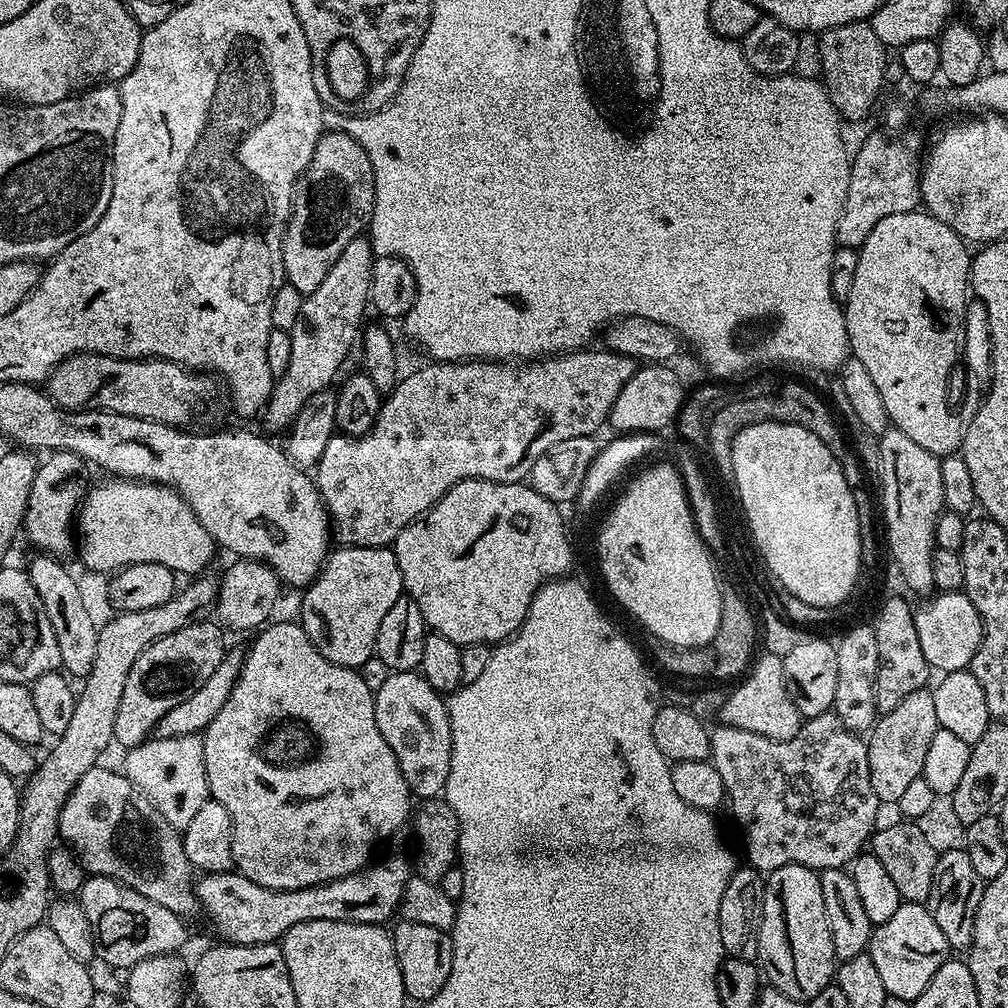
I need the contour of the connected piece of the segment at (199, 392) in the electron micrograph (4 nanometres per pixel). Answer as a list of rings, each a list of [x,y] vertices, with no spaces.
[[[77,352],[48,375],[46,391],[68,412],[117,412],[185,430],[215,429],[223,425],[224,415],[230,412],[225,385],[215,375],[155,358],[120,360],[96,352]]]

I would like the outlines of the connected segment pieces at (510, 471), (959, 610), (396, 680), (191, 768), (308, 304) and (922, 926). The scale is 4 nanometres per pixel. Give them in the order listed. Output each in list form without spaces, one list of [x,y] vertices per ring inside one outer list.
[[[577,350],[574,352],[565,352],[547,358],[537,358],[527,362],[493,362],[490,360],[466,360],[463,362],[428,362],[425,368],[420,368],[417,372],[412,372],[408,377],[401,379],[392,392],[387,393],[383,397],[380,413],[374,422],[372,429],[367,434],[360,437],[346,436],[343,434],[334,434],[330,438],[330,442],[326,442],[326,450],[322,450],[322,458],[316,463],[314,469],[314,479],[316,482],[316,489],[320,491],[321,498],[324,499],[324,509],[328,512],[328,519],[331,527],[334,529],[334,536],[340,539],[339,543],[344,546],[351,546],[354,548],[382,548],[391,545],[398,538],[398,534],[408,525],[412,520],[417,520],[419,516],[429,512],[434,504],[437,504],[440,499],[448,491],[459,482],[459,480],[489,480],[490,482],[498,482],[499,484],[519,484],[531,473],[534,462],[538,462],[538,458],[542,458],[542,454],[546,454],[546,450],[550,450],[554,446],[558,446],[558,442],[566,442],[566,438],[578,438],[579,436],[591,436],[599,433],[600,427],[605,427],[610,410],[614,406],[614,402],[618,402],[618,394],[622,394],[622,386],[626,386],[626,382],[630,382],[630,378],[636,372],[638,364],[637,361],[632,360],[628,356],[623,356],[611,350],[603,350],[604,352],[588,352],[589,350]]]
[[[962,590],[959,592],[937,591],[925,600],[928,601],[921,608],[917,607],[915,614],[918,642],[922,646],[922,654],[926,654],[929,669],[936,671],[937,668],[937,673],[940,674],[965,671],[971,665],[974,654],[982,642],[982,618],[978,614],[978,610],[974,610],[974,602],[970,602],[970,598]]]
[[[419,671],[392,672],[375,694],[374,718],[382,738],[394,750],[394,758],[402,770],[413,797],[436,798],[443,793],[450,774],[452,735],[445,697],[430,686]]]
[[[197,734],[182,738],[149,738],[123,753],[122,771],[128,780],[178,830],[182,830],[202,810],[210,798],[204,765],[204,737]]]
[[[367,235],[354,237],[346,245],[346,250],[338,254],[338,262],[330,266],[330,274],[322,278],[318,290],[305,295],[298,322],[294,322],[291,330],[290,366],[286,366],[286,374],[273,383],[272,396],[262,413],[262,421],[269,428],[269,433],[283,433],[291,428],[314,394],[333,387],[332,379],[339,374],[352,343],[357,343],[365,323],[364,311],[370,308],[370,278],[376,257]]]
[[[907,902],[900,903],[898,911],[888,921],[873,927],[866,951],[872,957],[888,995],[906,998],[909,1002],[916,1000],[918,994],[926,990],[938,966],[942,966],[942,962],[950,956],[946,937],[943,936],[938,922],[934,922],[934,918],[928,913],[927,907],[924,904]]]

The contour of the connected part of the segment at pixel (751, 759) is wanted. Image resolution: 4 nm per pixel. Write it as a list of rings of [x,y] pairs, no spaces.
[[[835,711],[824,712],[820,716],[805,719],[800,726],[800,733],[789,740],[771,740],[762,738],[750,730],[738,730],[727,726],[717,727],[717,732],[711,733],[712,754],[710,763],[722,774],[722,782],[727,799],[732,800],[732,816],[736,819],[736,824],[740,827],[740,832],[744,835],[744,848],[748,851],[747,863],[751,867],[765,874],[778,870],[782,866],[797,864],[807,868],[823,870],[825,868],[847,869],[852,861],[865,851],[866,845],[871,841],[872,833],[877,827],[876,815],[882,811],[880,799],[874,794],[874,786],[870,786],[870,766],[868,765],[868,746],[867,743],[857,733],[851,732],[840,719],[837,718]]]

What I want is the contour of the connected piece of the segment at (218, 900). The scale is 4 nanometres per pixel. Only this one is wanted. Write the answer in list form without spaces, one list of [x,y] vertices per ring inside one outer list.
[[[388,856],[379,860],[354,874],[313,888],[263,888],[235,870],[201,875],[194,887],[199,907],[202,912],[204,908],[221,941],[230,944],[271,944],[284,937],[290,926],[298,926],[298,922],[333,920],[387,925],[387,920],[392,915],[395,917],[404,903],[404,891],[414,875],[414,864],[404,856]]]

